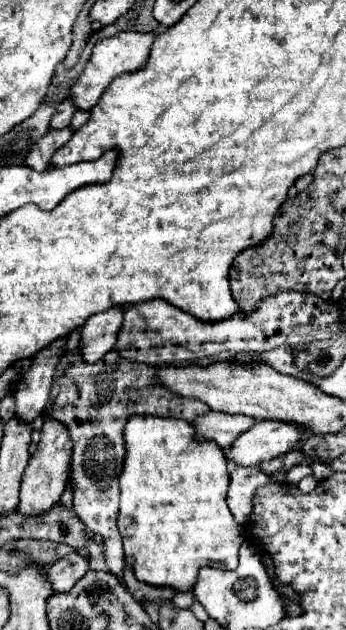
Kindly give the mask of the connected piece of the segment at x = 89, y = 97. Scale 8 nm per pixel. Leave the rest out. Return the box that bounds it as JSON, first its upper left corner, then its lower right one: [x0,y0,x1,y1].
[72,31,156,109]

